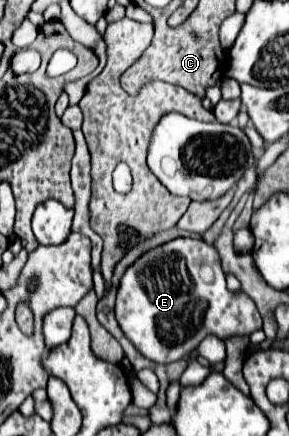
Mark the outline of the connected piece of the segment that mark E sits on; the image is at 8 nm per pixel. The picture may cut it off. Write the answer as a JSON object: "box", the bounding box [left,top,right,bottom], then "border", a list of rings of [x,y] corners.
{"box":[116,237,262,363],"border":[[[192,237],[148,251],[124,273],[116,297],[116,319],[134,347],[154,363],[174,363],[190,355],[208,335],[228,339],[262,329],[254,301],[244,291],[236,295],[228,291],[216,249]]]}

